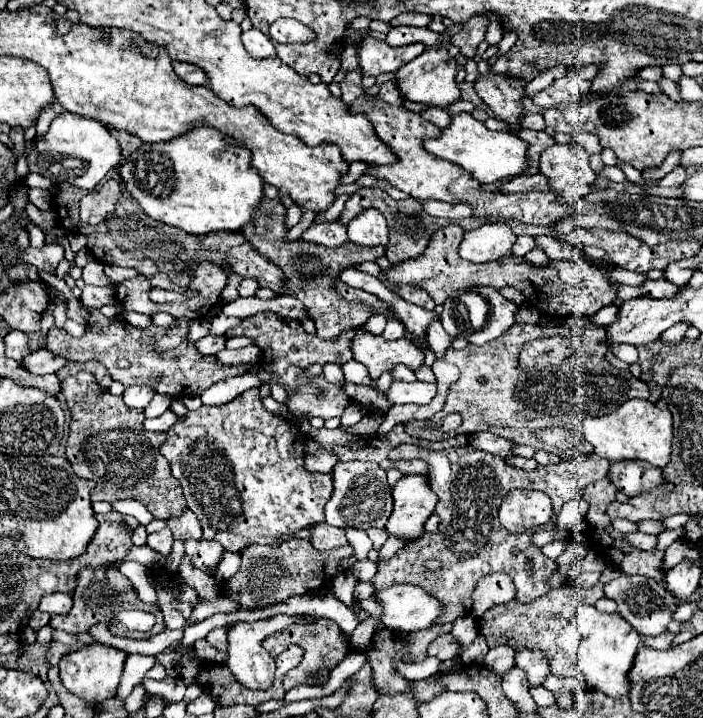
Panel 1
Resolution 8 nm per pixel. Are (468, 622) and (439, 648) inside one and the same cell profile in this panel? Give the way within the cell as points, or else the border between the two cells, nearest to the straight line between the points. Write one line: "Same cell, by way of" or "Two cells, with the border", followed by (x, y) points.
Two cells, with the border (451, 633), (455, 637), (455, 639), (459, 640), (460, 644), (460, 652), (457, 656), (457, 660)

